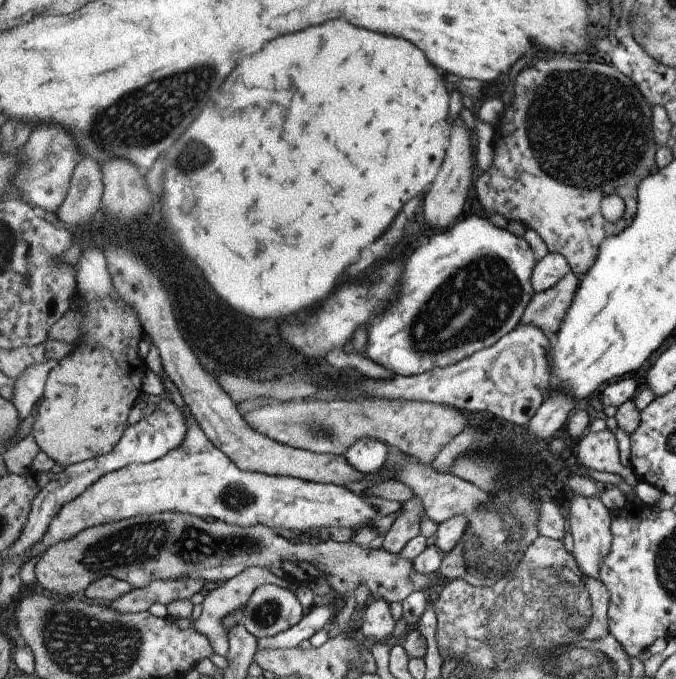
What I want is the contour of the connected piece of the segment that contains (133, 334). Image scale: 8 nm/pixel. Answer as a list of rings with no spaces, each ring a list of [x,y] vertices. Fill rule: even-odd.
[[[119,296],[113,300],[99,300],[87,304],[87,320],[83,328],[83,342],[77,344],[77,350],[67,358],[61,360],[59,366],[51,372],[47,382],[45,398],[39,406],[37,420],[33,424],[31,436],[43,448],[43,452],[57,464],[69,468],[75,464],[83,464],[87,460],[105,456],[113,452],[121,438],[127,432],[129,412],[133,410],[139,396],[143,396],[143,376],[149,372],[145,360],[139,356],[139,342],[145,338],[143,322],[135,308],[119,302]]]

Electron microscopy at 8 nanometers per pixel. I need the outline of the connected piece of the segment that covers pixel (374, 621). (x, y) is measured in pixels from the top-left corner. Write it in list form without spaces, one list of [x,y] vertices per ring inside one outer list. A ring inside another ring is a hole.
[[[375,598],[373,602],[367,604],[367,612],[363,616],[363,634],[375,642],[383,642],[385,638],[389,638],[395,630],[395,620],[391,614],[391,602],[383,600],[383,598]]]

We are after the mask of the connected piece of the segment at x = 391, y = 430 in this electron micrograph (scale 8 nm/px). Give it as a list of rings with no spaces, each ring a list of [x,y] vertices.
[[[303,398],[301,404],[273,402],[271,406],[247,414],[245,418],[255,430],[263,432],[265,436],[299,450],[345,456],[361,440],[379,440],[425,466],[429,466],[439,456],[439,452],[471,424],[471,418],[453,406],[401,400],[313,402],[313,398]]]

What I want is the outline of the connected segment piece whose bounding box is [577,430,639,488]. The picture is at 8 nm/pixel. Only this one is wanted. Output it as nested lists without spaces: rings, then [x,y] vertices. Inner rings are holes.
[[[611,430],[583,434],[581,442],[577,444],[577,462],[583,470],[593,470],[595,474],[601,472],[609,476],[621,476],[631,488],[639,484],[633,468],[625,468],[619,464],[617,440]]]

